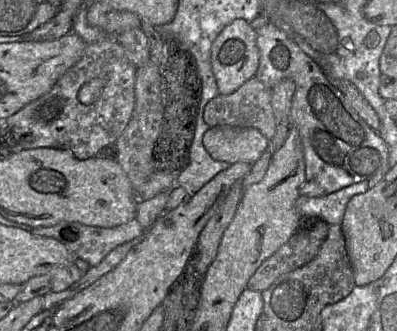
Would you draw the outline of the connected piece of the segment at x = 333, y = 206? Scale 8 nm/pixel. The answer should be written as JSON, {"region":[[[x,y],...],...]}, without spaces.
{"region":[[[361,181],[320,197],[299,196],[295,208],[300,216],[314,216],[328,225],[341,225],[349,200],[370,189],[368,181]]]}

